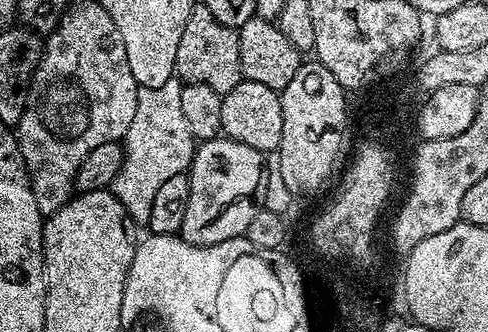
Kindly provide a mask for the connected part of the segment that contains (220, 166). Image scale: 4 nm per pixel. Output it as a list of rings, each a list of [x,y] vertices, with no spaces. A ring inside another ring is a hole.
[[[219,138],[199,143],[189,161],[189,163],[191,162],[190,168],[188,168],[190,193],[180,231],[182,239],[187,240],[189,244],[207,248],[208,246],[216,246],[220,242],[245,237],[248,226],[252,223],[252,218],[256,218],[258,209],[263,207],[266,161],[267,157],[260,150],[252,150],[252,146],[244,146],[235,140]]]

